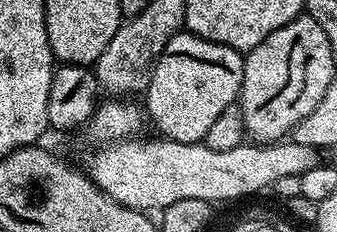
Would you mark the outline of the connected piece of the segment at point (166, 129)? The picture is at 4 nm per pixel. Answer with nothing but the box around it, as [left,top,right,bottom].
[146,32,245,143]

